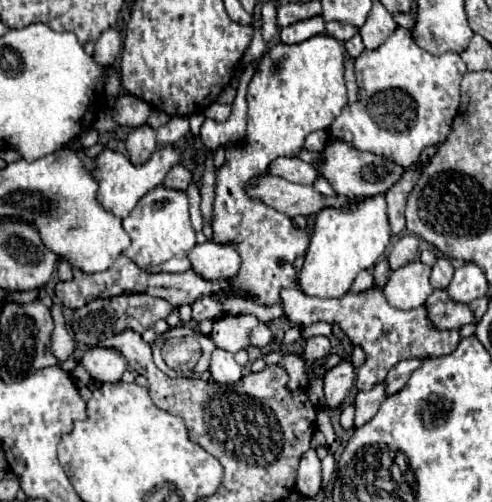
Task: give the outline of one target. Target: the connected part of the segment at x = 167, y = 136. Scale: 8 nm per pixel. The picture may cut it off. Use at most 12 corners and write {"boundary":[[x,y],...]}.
{"boundary":[[188,117],[158,127],[158,143],[174,145],[188,133]]}

